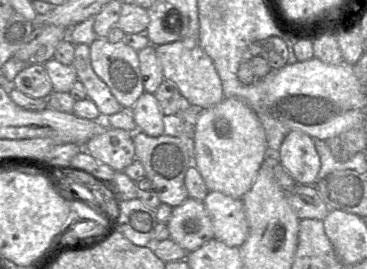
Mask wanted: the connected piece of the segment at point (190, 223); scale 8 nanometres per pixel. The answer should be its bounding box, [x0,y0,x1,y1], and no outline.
[166,197,214,252]

